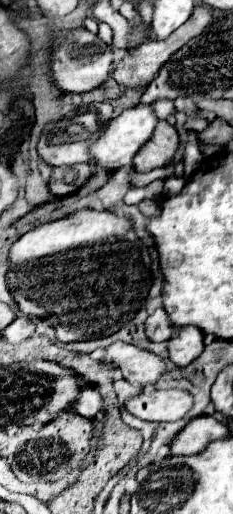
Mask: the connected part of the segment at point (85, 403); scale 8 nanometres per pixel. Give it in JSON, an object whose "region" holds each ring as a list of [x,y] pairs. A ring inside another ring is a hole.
{"region":[[[87,386],[87,388],[81,390],[79,402],[75,402],[75,408],[73,410],[77,414],[89,418],[89,420],[95,420],[103,412],[103,398],[101,398],[101,394],[95,388]]]}

